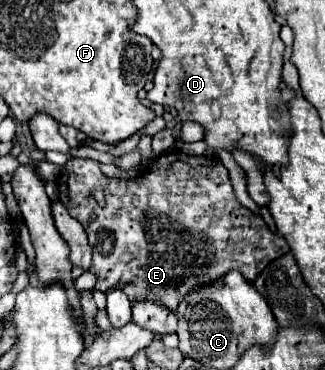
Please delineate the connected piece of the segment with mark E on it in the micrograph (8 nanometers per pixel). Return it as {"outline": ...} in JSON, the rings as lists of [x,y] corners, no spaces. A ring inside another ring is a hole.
{"outline":[[[173,150],[157,158],[145,174],[133,180],[107,178],[99,170],[99,162],[71,158],[57,178],[57,192],[69,214],[77,218],[89,234],[93,248],[89,270],[97,276],[95,290],[109,292],[121,288],[133,304],[137,300],[149,300],[175,312],[191,290],[221,280],[229,270],[239,270],[247,282],[253,282],[269,262],[289,252],[289,244],[283,236],[273,234],[261,216],[255,216],[239,204],[227,168],[205,156],[187,156],[181,150]],[[95,188],[105,192],[103,206],[91,196]]]}

